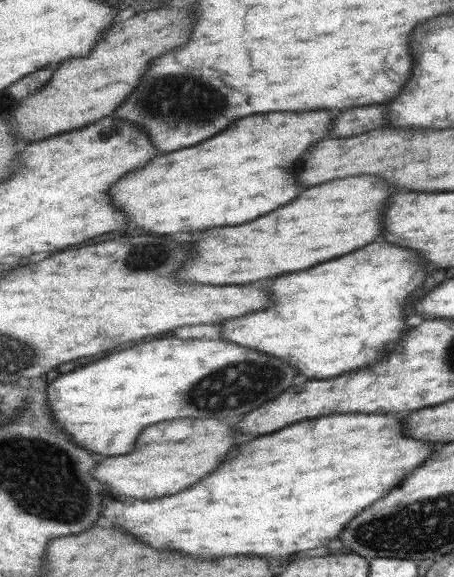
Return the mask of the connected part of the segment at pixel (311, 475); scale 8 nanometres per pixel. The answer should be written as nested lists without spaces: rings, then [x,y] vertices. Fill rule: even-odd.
[[[336,414],[336,416],[326,416],[326,418],[318,418],[318,420],[306,420],[306,422],[298,422],[298,426],[290,426],[286,430],[280,430],[278,434],[272,436],[262,436],[250,444],[242,444],[240,450],[234,450],[234,454],[230,454],[230,458],[214,472],[210,474],[210,478],[198,482],[198,486],[176,494],[176,496],[164,496],[164,498],[156,498],[156,500],[134,500],[128,496],[108,496],[106,498],[106,518],[114,518],[114,522],[118,522],[118,526],[122,526],[124,530],[130,530],[132,534],[138,534],[138,538],[142,538],[144,542],[150,542],[150,546],[158,546],[158,548],[170,548],[170,550],[180,550],[180,552],[188,552],[194,556],[202,556],[202,558],[222,558],[222,556],[238,556],[238,554],[250,554],[250,556],[290,556],[302,550],[312,550],[318,546],[328,546],[330,540],[336,540],[346,524],[350,524],[354,520],[354,516],[358,516],[362,510],[370,508],[374,502],[378,502],[380,498],[384,498],[392,488],[396,488],[402,478],[406,478],[408,474],[412,474],[418,466],[422,466],[432,454],[436,452],[434,444],[422,442],[422,440],[414,440],[404,436],[404,420],[398,416],[386,416],[386,414]]]

